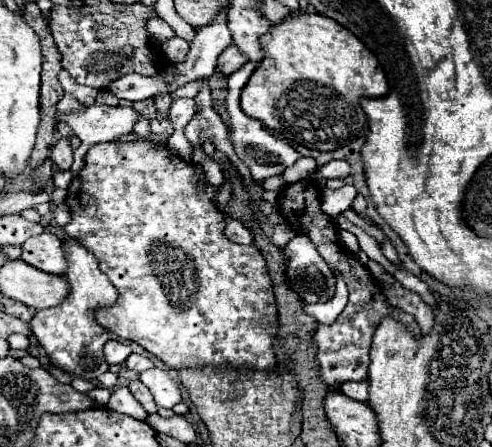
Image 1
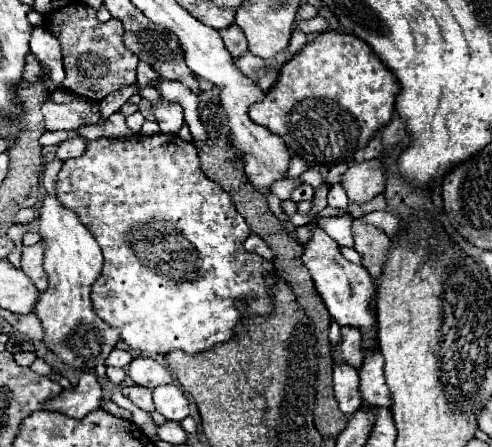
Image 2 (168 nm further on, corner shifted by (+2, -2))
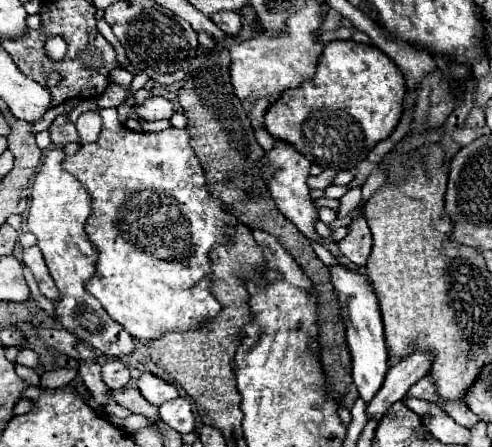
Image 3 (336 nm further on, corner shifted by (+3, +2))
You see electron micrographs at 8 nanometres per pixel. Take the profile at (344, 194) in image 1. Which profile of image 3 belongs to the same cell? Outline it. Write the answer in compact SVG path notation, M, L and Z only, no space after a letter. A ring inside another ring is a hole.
M332 266L330 268L332 274L332 284L338 292L340 298L340 306L342 306L342 316L344 316L344 324L346 324L346 338L348 338L348 346L350 346L350 354L352 354L352 368L354 368L354 382L358 386L360 398L370 404L372 398L376 396L376 392L382 388L384 376L390 368L388 364L388 348L386 348L386 340L384 340L384 328L382 328L382 314L378 308L378 300L374 294L374 288L370 286L370 282L354 272L348 266Z

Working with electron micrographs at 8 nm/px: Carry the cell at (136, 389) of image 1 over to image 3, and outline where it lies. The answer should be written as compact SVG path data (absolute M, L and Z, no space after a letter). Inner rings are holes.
M120 388L120 390L114 390L112 394L114 394L114 400L122 408L128 408L134 414L142 414L142 416L148 416L148 418L158 414L158 408L148 404L148 400L144 400L144 396L140 394L138 388Z

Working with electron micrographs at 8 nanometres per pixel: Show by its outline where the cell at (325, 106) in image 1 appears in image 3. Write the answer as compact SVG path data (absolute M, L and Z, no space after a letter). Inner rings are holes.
M336 40L326 44L314 80L272 102L264 124L274 138L292 144L312 164L354 170L378 142L394 132L402 118L404 96L404 76L380 48Z

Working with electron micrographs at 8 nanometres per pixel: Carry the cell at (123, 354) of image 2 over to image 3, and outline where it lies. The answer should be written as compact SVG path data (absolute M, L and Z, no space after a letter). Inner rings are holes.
M108 360L102 366L102 380L110 390L122 388L130 382L130 370L124 366L122 360Z

